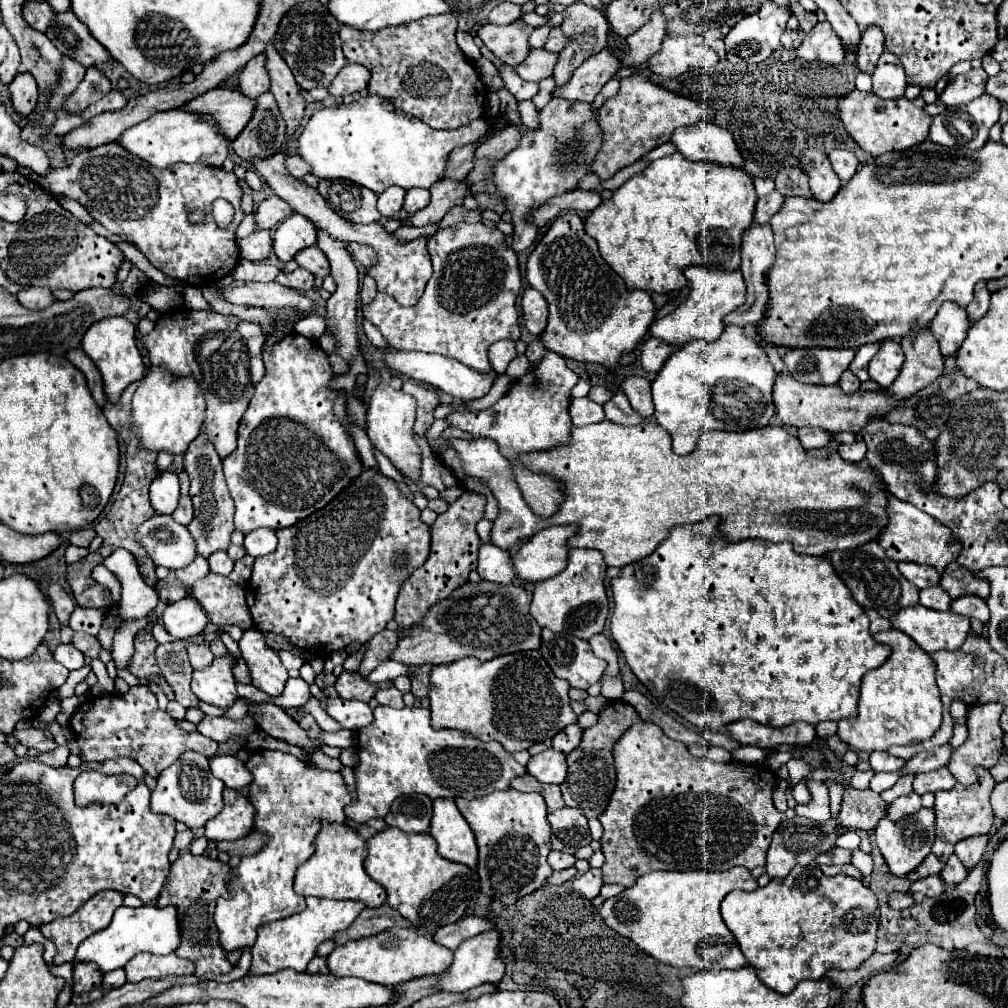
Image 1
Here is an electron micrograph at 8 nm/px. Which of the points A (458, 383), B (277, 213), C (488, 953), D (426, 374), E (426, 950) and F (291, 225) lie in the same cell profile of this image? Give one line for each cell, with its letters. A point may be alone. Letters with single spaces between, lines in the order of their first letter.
A D
B
C
E
F

